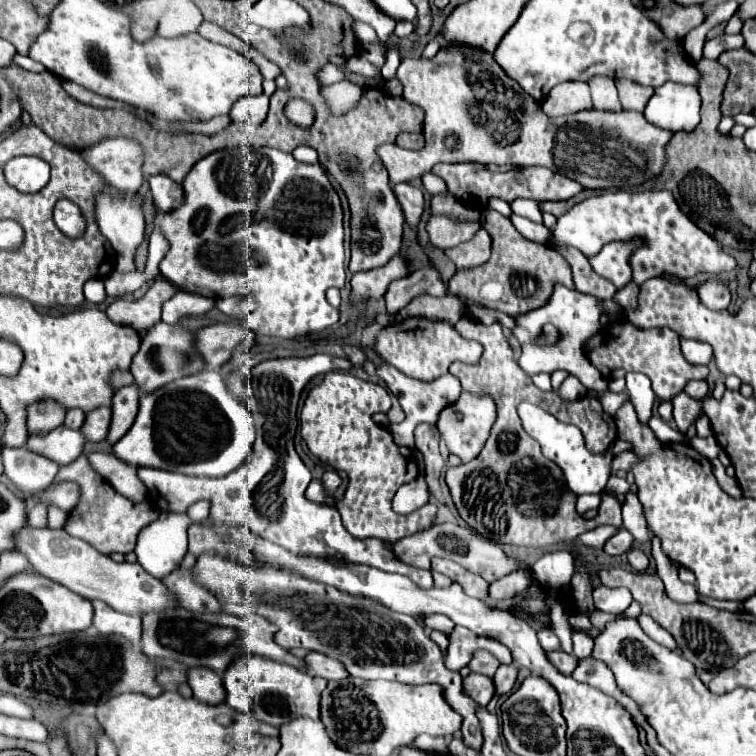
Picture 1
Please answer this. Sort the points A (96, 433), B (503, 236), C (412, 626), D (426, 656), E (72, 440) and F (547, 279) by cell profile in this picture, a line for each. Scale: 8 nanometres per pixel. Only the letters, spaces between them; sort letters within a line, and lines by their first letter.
A
B F
C D
E

